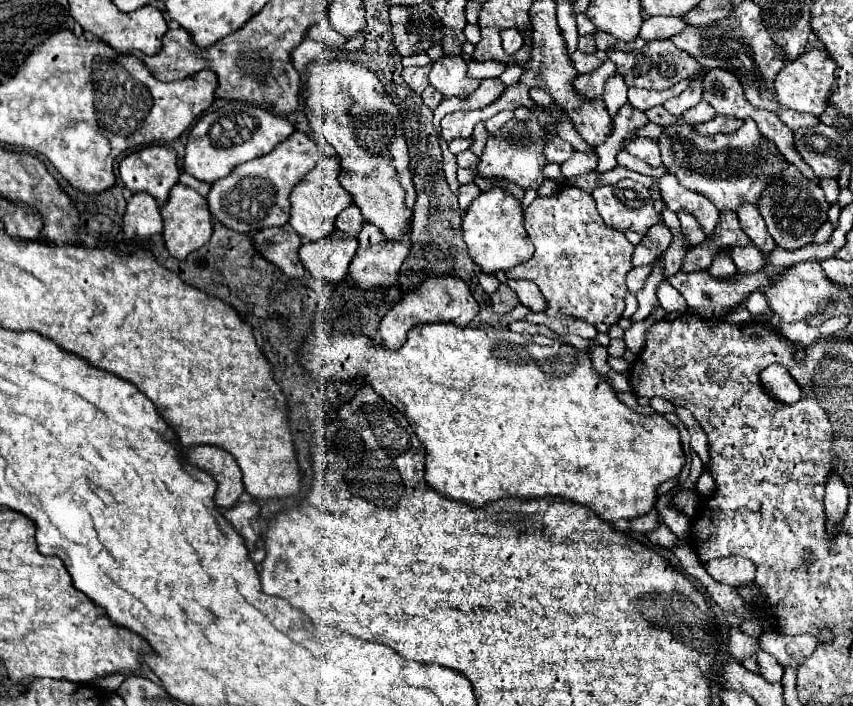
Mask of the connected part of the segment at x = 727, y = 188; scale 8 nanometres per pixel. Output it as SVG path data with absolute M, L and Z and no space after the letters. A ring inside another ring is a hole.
M745 119L743 127L729 135L699 135L689 123L669 125L663 127L659 147L663 165L669 173L677 175L683 187L705 195L721 211L735 211L743 201L757 205L759 193L767 189L767 181L779 177L779 173L789 165L777 145L765 139L751 119Z

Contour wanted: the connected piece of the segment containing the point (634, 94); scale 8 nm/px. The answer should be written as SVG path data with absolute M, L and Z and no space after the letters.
M687 77L687 79L679 81L677 85L673 85L673 87L665 89L665 91L635 89L635 91L631 91L631 95L629 95L629 103L631 103L635 109L639 109L639 111L649 111L651 107L655 107L655 105L663 105L667 99L671 99L671 97L675 97L675 95L683 93L683 91L687 89L687 85L689 85L689 83L691 83L691 79Z

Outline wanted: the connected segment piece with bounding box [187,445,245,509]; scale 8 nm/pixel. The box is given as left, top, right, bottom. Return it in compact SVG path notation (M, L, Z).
M195 445L195 447L189 447L187 459L195 467L201 467L215 477L217 507L229 509L239 501L245 487L241 481L241 469L239 469L235 457L231 457L231 453L227 453L225 449L215 447L215 445Z

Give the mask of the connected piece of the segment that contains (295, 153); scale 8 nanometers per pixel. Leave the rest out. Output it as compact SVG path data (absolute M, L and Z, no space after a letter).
M295 131L283 143L279 143L271 153L251 159L225 179L213 183L207 201L211 215L225 227L239 233L257 233L265 227L285 225L289 221L289 193L291 189L319 163L319 147L305 133Z

